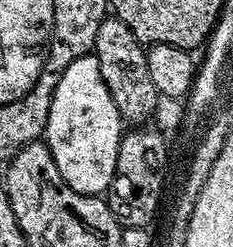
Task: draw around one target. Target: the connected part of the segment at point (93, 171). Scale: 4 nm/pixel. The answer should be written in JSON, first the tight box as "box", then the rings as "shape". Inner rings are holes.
{"box":[45,55,125,197],"shape":[[[94,55],[78,57],[65,67],[53,91],[47,112],[45,143],[61,171],[61,179],[73,191],[87,197],[106,194],[117,167],[117,151],[125,132],[125,122],[101,79],[101,67]]]}

